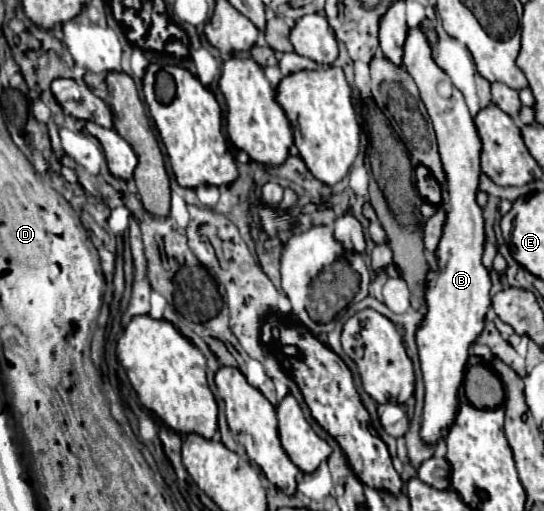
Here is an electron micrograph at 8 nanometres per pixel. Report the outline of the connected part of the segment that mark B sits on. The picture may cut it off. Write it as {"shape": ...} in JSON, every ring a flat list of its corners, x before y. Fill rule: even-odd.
{"shape":[[412,28,404,46,404,66,418,84,420,98,432,120,442,170,446,172,448,210,442,238,436,248,436,268,426,276,426,314,416,330,416,346,424,376,424,408,420,438,424,444,436,444,442,430,450,428,458,414,458,388,464,380,468,350,484,330,484,318,490,308,490,272,482,264,484,254,484,216,476,202,480,176,480,136,468,112,464,96,454,88,448,74,432,60,430,46,420,28],[454,88,454,90,452,90]]}

